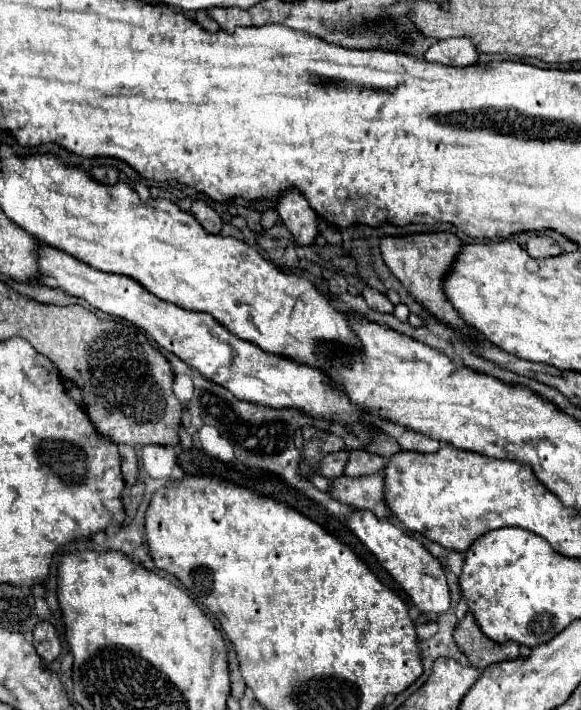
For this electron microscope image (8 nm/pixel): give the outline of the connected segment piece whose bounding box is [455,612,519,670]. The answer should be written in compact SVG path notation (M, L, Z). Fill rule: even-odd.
M471 612L465 614L465 618L459 622L455 630L455 642L461 648L461 652L469 658L471 666L483 670L489 664L503 662L503 660L515 660L519 656L519 644L517 642L505 642L497 644L489 640L477 626Z

